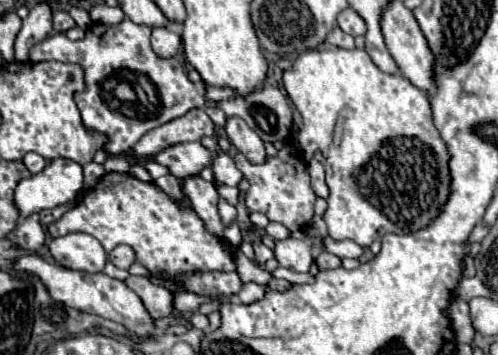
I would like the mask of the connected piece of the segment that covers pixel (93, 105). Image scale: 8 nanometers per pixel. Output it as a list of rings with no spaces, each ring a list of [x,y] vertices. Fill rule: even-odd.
[[[123,19],[117,25],[91,25],[85,37],[69,41],[63,33],[43,39],[31,49],[31,61],[61,61],[77,63],[85,73],[85,91],[75,93],[75,103],[81,111],[83,127],[105,137],[103,151],[109,157],[125,157],[129,165],[141,165],[153,179],[169,173],[161,165],[153,165],[145,157],[127,157],[127,151],[151,129],[185,115],[193,107],[205,107],[207,85],[203,81],[189,81],[185,69],[177,59],[161,59],[153,53],[149,43],[151,29]],[[117,111],[123,117],[117,117]]]

